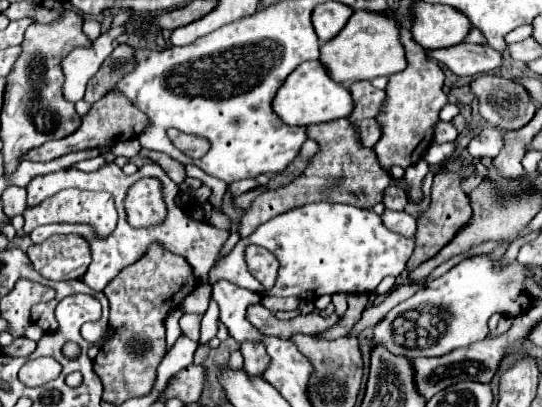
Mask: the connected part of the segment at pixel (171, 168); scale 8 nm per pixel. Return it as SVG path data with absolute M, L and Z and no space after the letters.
M143 148L143 150L139 152L139 156L157 162L157 164L167 172L167 176L171 176L177 184L181 184L181 182L185 180L185 168L183 168L183 164L177 162L177 160L173 160L173 158L169 158L167 154L161 154L161 152L153 152L153 150L145 150L145 148Z

